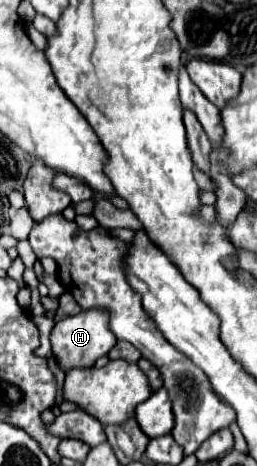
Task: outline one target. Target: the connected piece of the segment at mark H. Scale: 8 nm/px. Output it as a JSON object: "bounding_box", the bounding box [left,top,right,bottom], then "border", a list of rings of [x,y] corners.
{"bounding_box":[50,308,116,370],"border":[[[98,308],[82,310],[74,316],[66,316],[64,320],[58,320],[50,334],[52,340],[52,352],[58,358],[58,364],[66,370],[78,368],[78,366],[92,366],[98,358],[106,356],[110,348],[116,344],[116,336],[112,336],[112,330],[108,328],[108,312],[100,312]]]}

